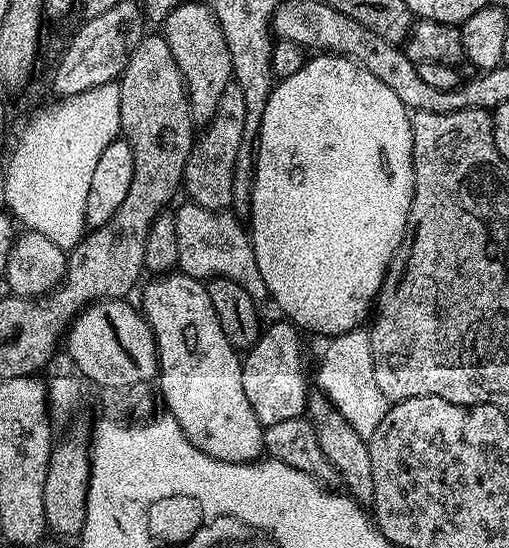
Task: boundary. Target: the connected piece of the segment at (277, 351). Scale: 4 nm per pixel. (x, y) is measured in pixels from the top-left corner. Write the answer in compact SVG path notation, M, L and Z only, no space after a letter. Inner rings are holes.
M287 319L265 328L242 357L242 391L254 407L260 424L267 427L285 419L305 416L308 408L308 373L304 370L304 341L301 330Z

